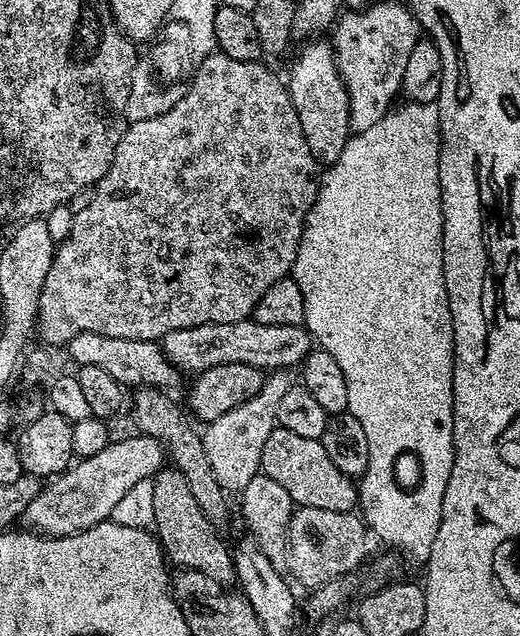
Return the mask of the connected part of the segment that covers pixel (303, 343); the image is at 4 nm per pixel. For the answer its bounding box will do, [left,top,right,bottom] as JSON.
[160,318,316,374]

